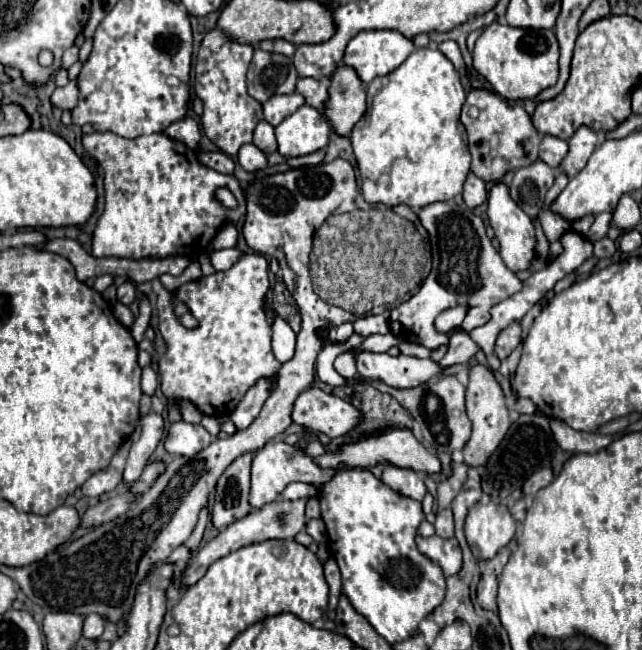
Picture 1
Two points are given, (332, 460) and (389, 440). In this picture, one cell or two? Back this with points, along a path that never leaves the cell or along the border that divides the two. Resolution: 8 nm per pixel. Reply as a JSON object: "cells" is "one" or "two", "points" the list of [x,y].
{"cells":"one","points":[[362,456]]}

